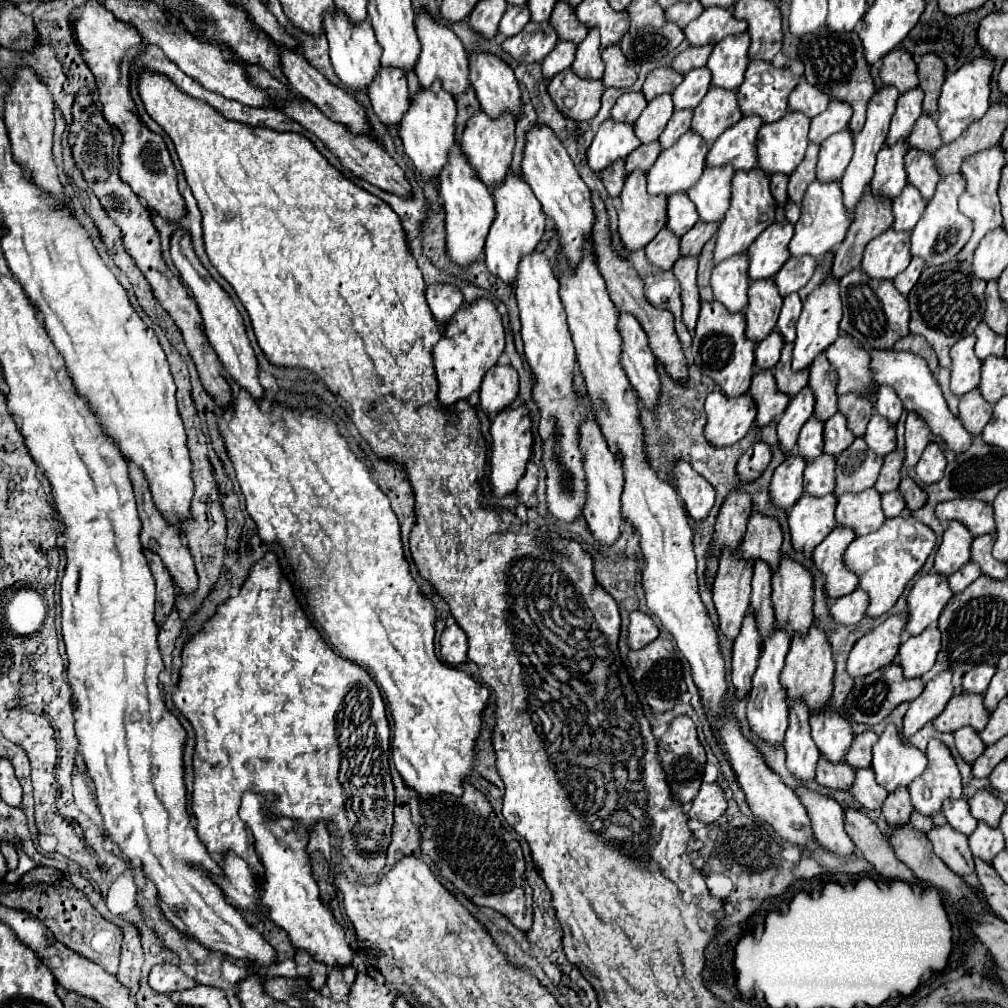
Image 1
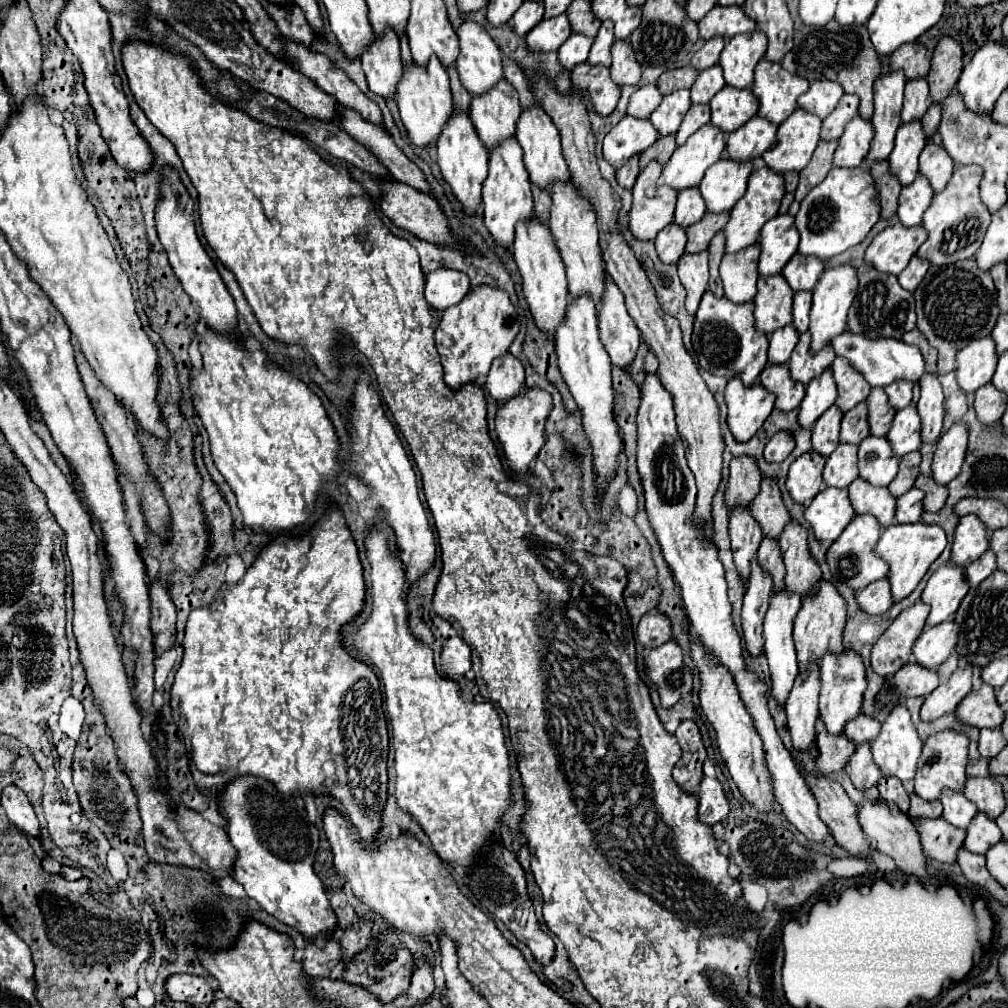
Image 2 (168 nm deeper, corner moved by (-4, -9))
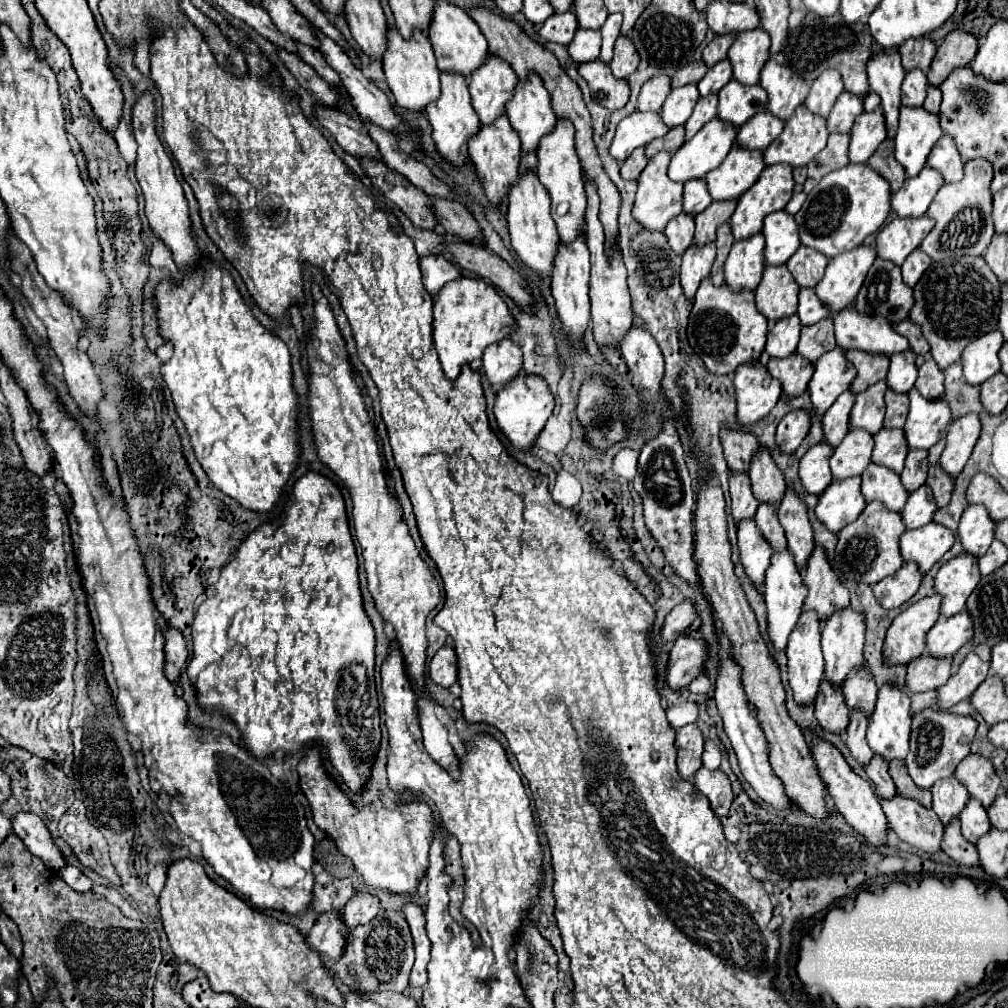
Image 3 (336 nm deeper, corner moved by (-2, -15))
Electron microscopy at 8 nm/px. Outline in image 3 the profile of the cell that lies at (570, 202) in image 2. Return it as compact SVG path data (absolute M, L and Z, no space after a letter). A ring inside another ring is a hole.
M556 119L554 129L540 139L538 147L538 167L536 173L552 197L552 219L558 225L558 235L562 243L570 243L584 231L584 211L586 195L582 181L582 165L574 149L574 125L568 119Z

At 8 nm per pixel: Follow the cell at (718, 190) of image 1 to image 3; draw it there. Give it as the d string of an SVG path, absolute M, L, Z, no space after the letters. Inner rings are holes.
M732 145L722 165L718 165L706 175L712 199L714 201L738 199L744 191L748 191L756 183L764 167L766 165L762 159L762 151Z

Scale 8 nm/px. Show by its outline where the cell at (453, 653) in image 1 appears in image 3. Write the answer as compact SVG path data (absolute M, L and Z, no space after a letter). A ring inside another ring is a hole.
M450 645L438 649L438 653L432 657L430 677L442 687L450 687L456 683L456 653Z

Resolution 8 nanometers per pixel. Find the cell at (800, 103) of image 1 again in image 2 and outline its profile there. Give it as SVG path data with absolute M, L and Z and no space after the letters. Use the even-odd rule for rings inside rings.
M816 81L804 95L798 97L798 107L818 115L820 119L826 119L828 113L838 105L842 95L844 91L838 83Z

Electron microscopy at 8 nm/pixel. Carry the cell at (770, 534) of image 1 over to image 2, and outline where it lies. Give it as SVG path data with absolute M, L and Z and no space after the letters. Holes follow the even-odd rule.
M762 479L762 489L754 499L750 513L758 521L764 537L780 539L782 529L790 521L790 515L782 503L782 497L774 479Z

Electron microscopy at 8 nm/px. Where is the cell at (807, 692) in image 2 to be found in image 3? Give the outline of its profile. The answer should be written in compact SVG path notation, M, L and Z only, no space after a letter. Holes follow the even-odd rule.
M804 611L788 639L788 681L798 703L812 703L818 693L820 679L824 677L824 659L820 649L820 619L816 611Z

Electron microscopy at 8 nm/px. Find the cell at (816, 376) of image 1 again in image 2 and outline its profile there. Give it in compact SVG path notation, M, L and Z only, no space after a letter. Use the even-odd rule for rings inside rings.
M836 357L834 363L830 365L834 381L836 381L836 389L838 389L838 399L836 399L836 407L846 413L850 411L854 405L862 403L868 393L870 393L870 385L866 383L866 379L842 357Z

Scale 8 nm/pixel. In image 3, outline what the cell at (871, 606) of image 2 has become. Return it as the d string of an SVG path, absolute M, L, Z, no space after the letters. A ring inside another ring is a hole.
M904 563L896 575L890 575L874 585L874 595L880 599L882 607L896 609L918 591L922 577L924 575L920 575L916 563Z

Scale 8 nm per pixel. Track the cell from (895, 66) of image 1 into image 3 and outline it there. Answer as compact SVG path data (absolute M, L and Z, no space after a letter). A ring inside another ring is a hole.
M928 37L908 39L908 43L902 43L898 49L900 49L900 55L902 55L902 67L906 71L910 71L910 69L928 71L930 61L936 55L936 43L930 41Z

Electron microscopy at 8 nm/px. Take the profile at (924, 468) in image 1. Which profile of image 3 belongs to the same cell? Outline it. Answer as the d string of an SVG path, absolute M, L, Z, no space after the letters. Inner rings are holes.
M978 413L962 415L950 423L948 433L946 433L946 449L940 459L942 469L950 477L956 477L964 469L978 437L980 437L980 429L982 429L982 423L980 423Z

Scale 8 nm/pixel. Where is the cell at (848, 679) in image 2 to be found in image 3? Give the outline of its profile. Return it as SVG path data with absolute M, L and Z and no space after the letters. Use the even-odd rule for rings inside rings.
M850 605L834 611L822 627L822 651L824 651L824 677L836 685L842 685L848 671L862 665L862 649L864 649L864 633L866 633L866 617L862 611L852 609Z

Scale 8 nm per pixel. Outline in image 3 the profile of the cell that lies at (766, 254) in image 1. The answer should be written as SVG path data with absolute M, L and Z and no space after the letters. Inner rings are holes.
M784 209L770 213L764 219L762 233L766 237L766 265L784 265L800 247L798 225L794 221L794 215Z

